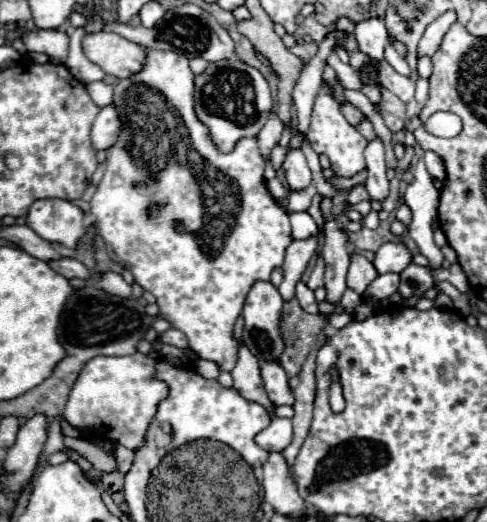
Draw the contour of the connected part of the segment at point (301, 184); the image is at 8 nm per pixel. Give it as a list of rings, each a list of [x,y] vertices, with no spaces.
[[[298,149],[298,151],[290,151],[284,159],[284,173],[286,173],[286,181],[288,181],[288,187],[292,191],[302,191],[310,185],[312,181],[312,173],[308,169],[308,163],[306,163],[306,157],[304,153]]]

